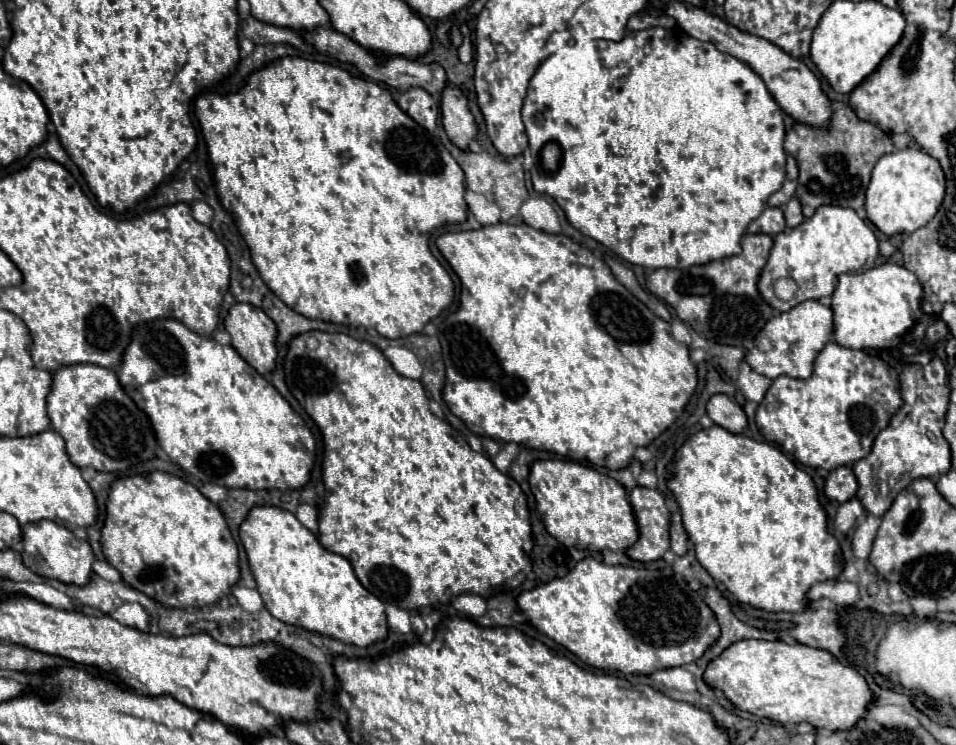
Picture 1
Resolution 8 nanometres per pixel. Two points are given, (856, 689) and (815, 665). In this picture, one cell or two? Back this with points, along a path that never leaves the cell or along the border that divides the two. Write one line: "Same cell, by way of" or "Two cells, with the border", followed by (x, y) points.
Same cell, by way of (821, 671)

